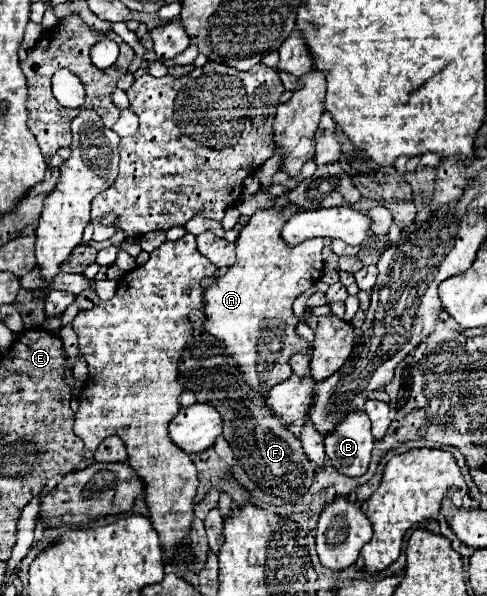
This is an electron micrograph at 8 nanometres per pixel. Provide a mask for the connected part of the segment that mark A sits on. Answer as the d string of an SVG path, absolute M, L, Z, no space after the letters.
M286 206L282 212L278 212L276 208L258 210L240 232L240 238L236 242L236 264L230 266L224 276L220 276L210 288L204 290L204 304L206 304L204 330L216 336L224 344L224 354L232 358L230 360L232 366L236 366L244 374L244 382L248 382L248 386L252 386L256 394L268 394L272 386L292 376L290 358L294 354L312 352L312 346L296 334L298 318L292 312L292 304L302 292L306 292L312 284L320 280L322 270L324 270L324 262L320 256L324 242L322 238L312 238L298 246L284 244L280 230L286 224L286 220L296 212L300 210L294 206Z

